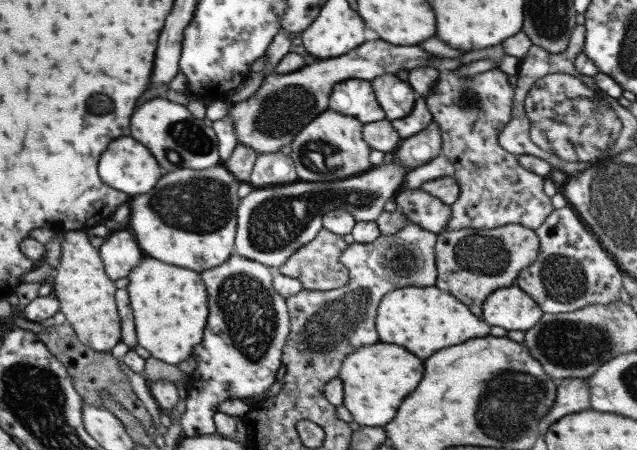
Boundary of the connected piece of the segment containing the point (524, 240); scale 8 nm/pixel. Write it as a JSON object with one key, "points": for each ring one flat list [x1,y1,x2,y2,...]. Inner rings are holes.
{"points":[[507,224,493,229,463,228,444,230,437,235,435,286,450,292,482,318,482,303,496,289,515,284,520,272,534,264,539,255,539,238,535,231,521,224]]}

